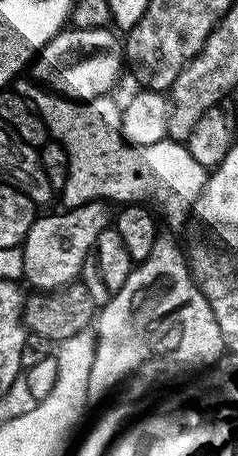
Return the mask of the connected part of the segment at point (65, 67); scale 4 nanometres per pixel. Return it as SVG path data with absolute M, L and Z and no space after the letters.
M67 29L40 49L33 60L34 78L44 88L76 101L102 99L112 94L115 82L125 75L125 51L119 47L83 47L80 32Z

